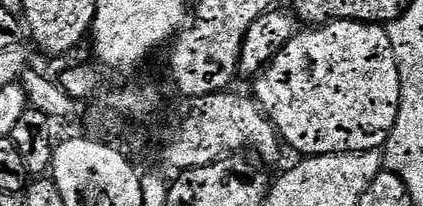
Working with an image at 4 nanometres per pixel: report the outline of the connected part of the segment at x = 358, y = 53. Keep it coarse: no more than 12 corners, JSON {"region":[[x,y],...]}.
{"region":[[379,24],[285,43],[254,101],[303,156],[364,154],[399,115]]}

